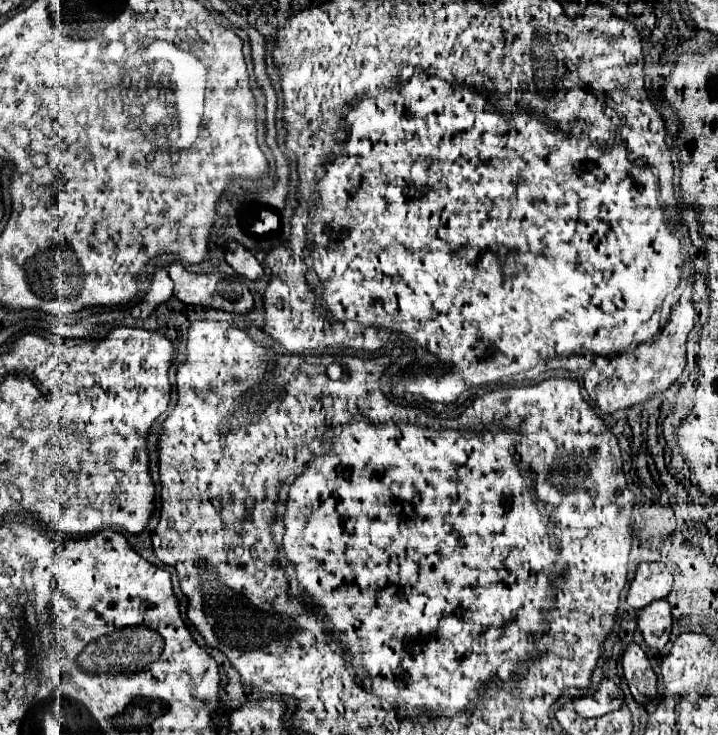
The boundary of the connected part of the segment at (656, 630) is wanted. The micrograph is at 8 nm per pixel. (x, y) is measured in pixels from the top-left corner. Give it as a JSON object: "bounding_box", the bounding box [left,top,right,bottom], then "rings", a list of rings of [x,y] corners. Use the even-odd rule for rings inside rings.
{"bounding_box":[638,599,672,651],"rings":[[[662,599],[660,603],[650,603],[648,607],[638,611],[638,627],[644,635],[644,641],[650,649],[662,651],[670,639],[672,631],[672,615],[670,605]]]}

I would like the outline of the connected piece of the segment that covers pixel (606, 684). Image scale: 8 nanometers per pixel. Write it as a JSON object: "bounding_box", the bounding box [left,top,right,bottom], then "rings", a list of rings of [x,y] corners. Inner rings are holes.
{"bounding_box":[574,679,624,717],"rings":[[[610,679],[602,681],[600,687],[582,699],[574,701],[574,709],[580,717],[602,717],[606,713],[612,713],[620,709],[624,703],[624,695],[618,689],[618,685]]]}

